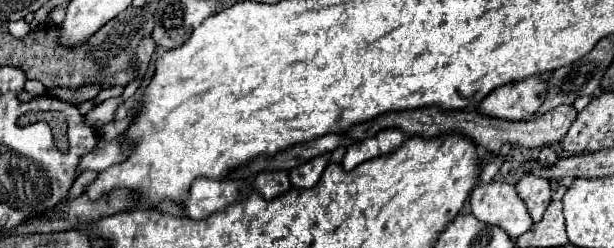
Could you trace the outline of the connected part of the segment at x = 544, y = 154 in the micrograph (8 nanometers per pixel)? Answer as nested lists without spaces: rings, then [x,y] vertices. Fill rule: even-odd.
[[[543,146],[541,154],[539,154],[539,160],[541,160],[543,168],[551,168],[557,162],[557,154],[555,154],[555,150],[551,146]]]

